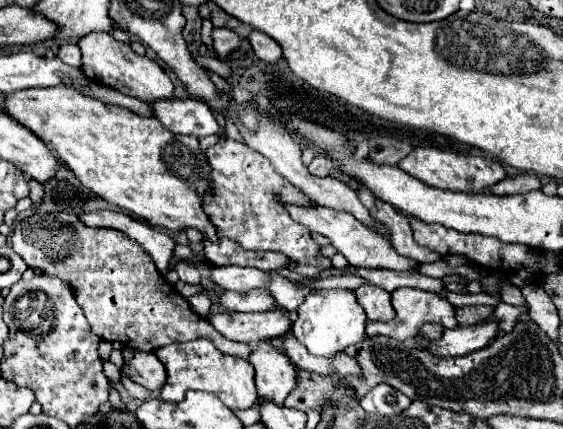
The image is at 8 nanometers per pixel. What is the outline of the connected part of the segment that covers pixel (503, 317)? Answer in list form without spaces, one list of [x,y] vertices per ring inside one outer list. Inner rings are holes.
[[[500,303],[500,305],[494,309],[490,321],[496,321],[496,323],[500,325],[500,331],[502,331],[502,333],[510,333],[512,327],[514,327],[514,323],[518,321],[518,317],[520,317],[522,313],[526,313],[526,311],[528,311],[528,305],[520,305],[520,307],[518,307],[518,305]]]

